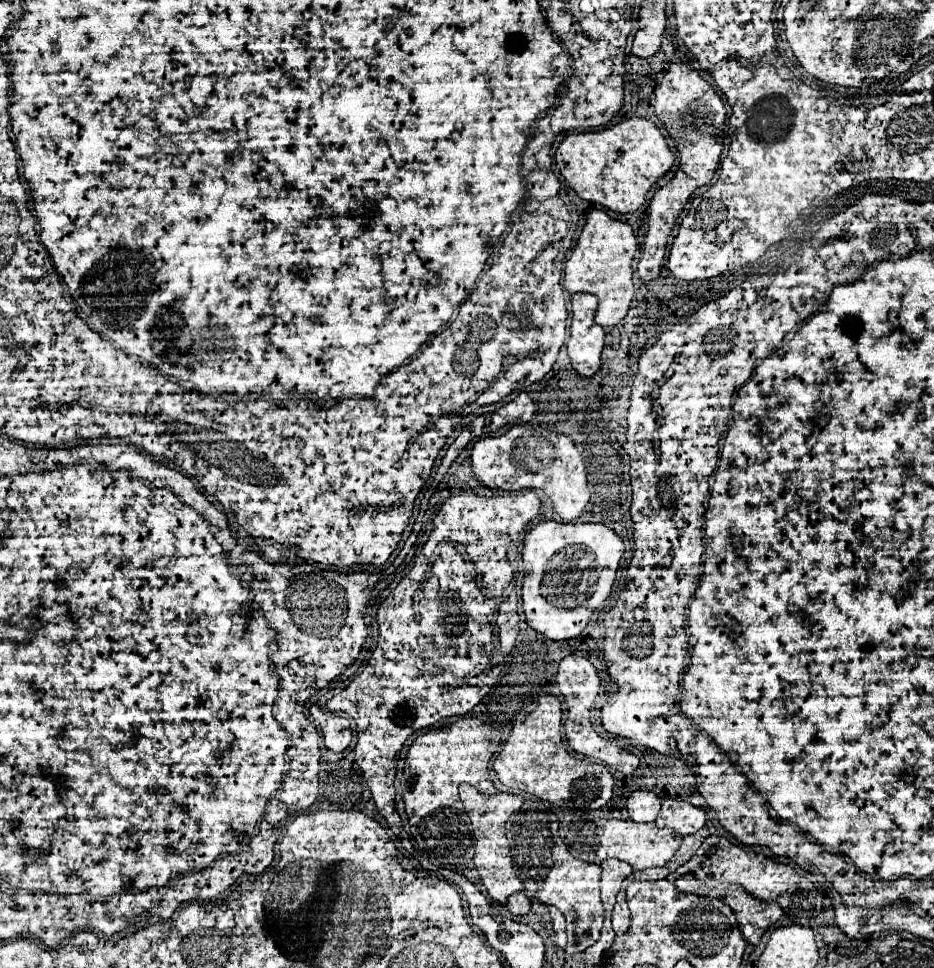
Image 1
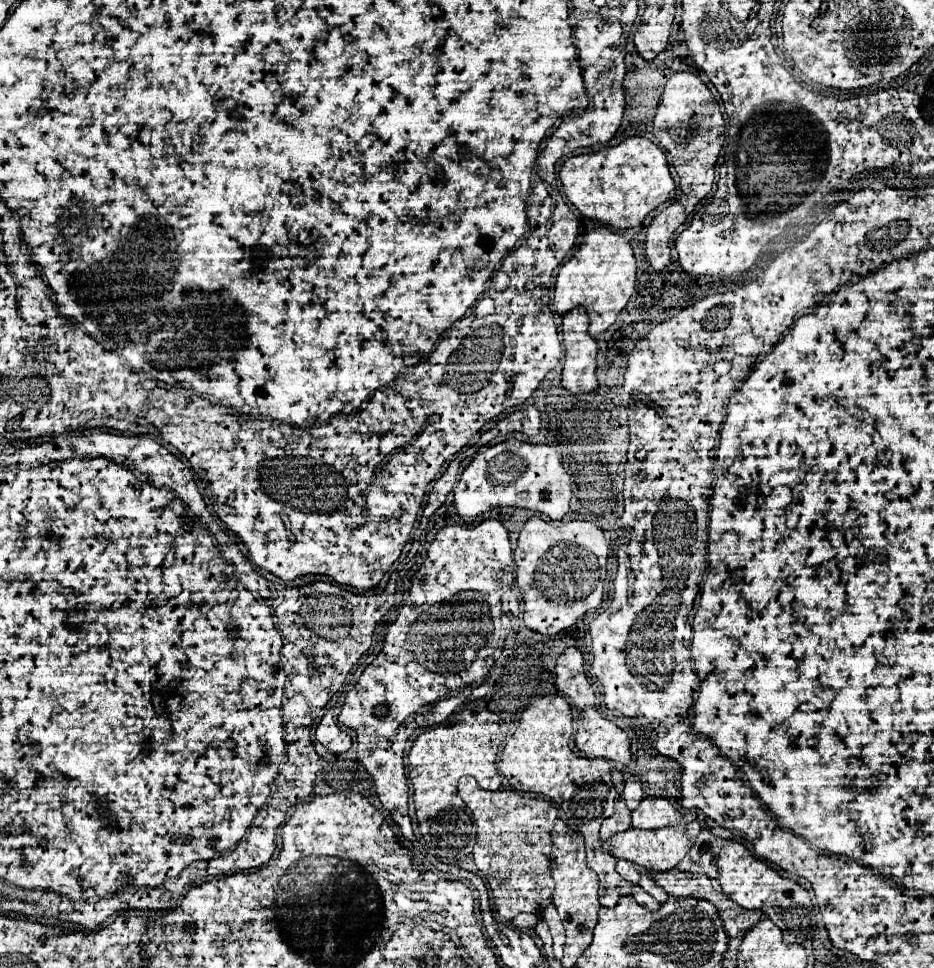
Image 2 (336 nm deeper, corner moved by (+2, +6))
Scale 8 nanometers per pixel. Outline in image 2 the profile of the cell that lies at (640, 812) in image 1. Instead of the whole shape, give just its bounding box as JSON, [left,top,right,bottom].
[623,777,643,811]

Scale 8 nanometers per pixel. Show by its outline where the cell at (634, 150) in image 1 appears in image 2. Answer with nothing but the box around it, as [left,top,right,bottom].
[559,137,675,229]

